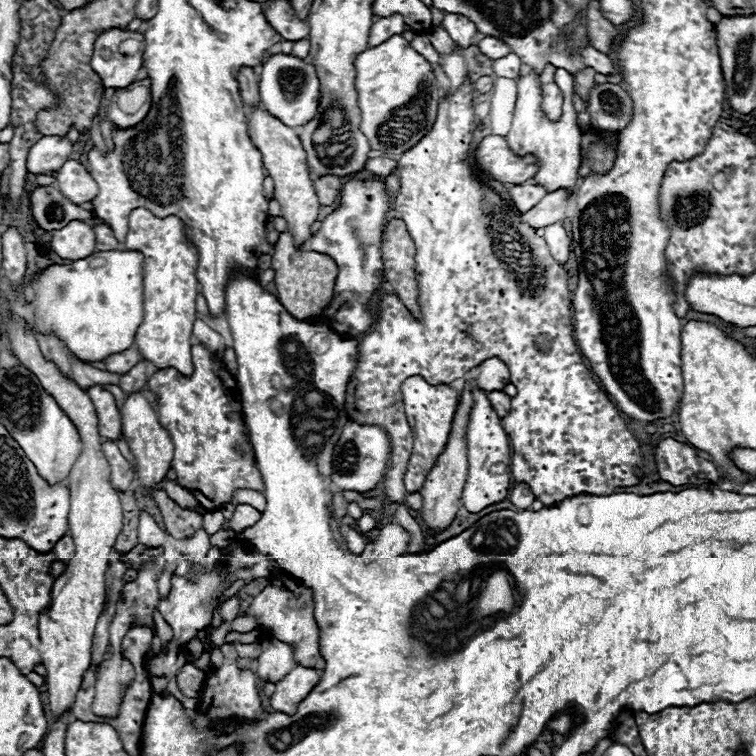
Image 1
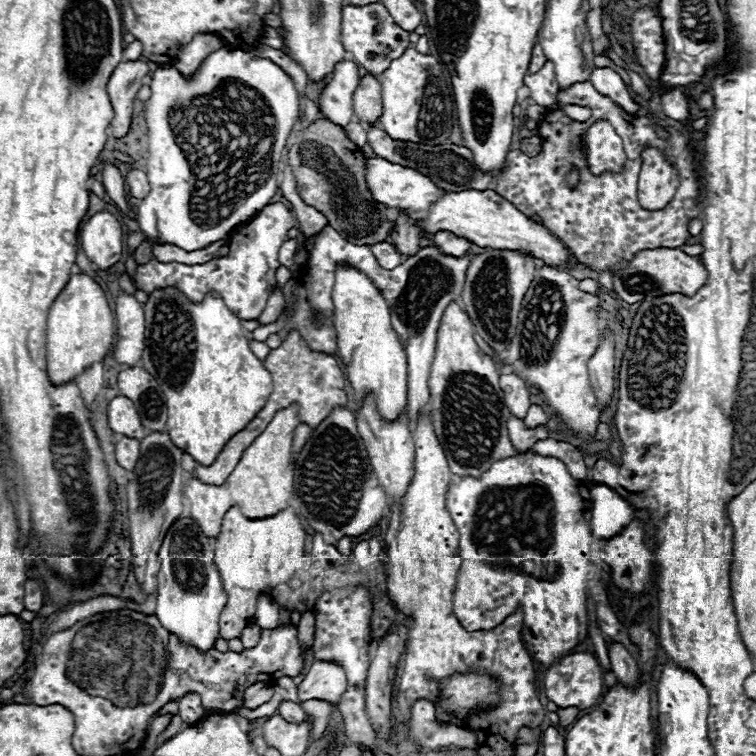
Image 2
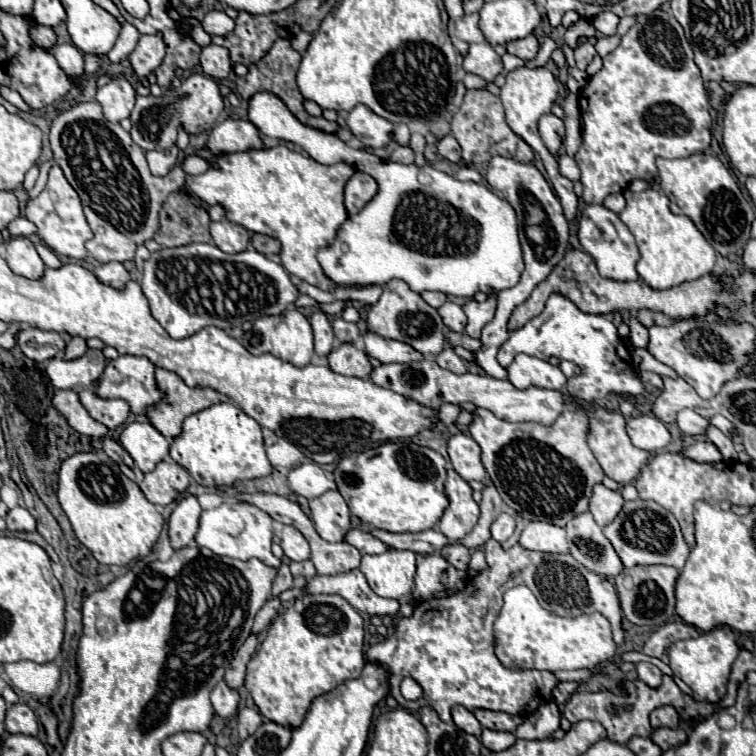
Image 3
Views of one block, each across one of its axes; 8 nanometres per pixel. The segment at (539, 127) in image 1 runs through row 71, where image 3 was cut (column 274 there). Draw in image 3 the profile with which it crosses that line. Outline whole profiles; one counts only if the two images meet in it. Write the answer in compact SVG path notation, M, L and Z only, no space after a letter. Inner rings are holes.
M226 502L218 508L206 510L200 518L200 528L196 534L196 544L212 550L218 556L230 556L230 558L240 558L240 560L250 560L250 558L260 558L268 566L278 568L280 560L270 552L272 546L272 518L258 510L256 506L250 504L240 504L240 502Z

